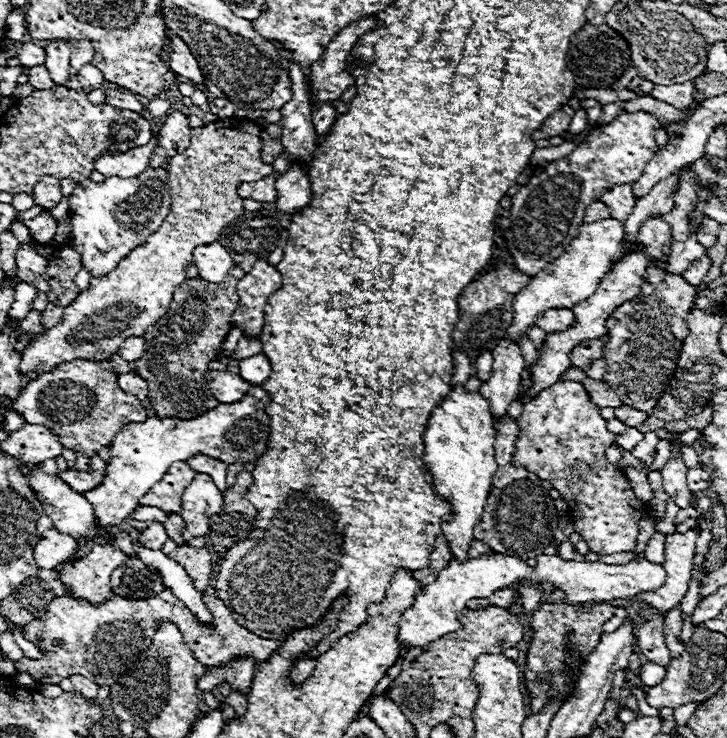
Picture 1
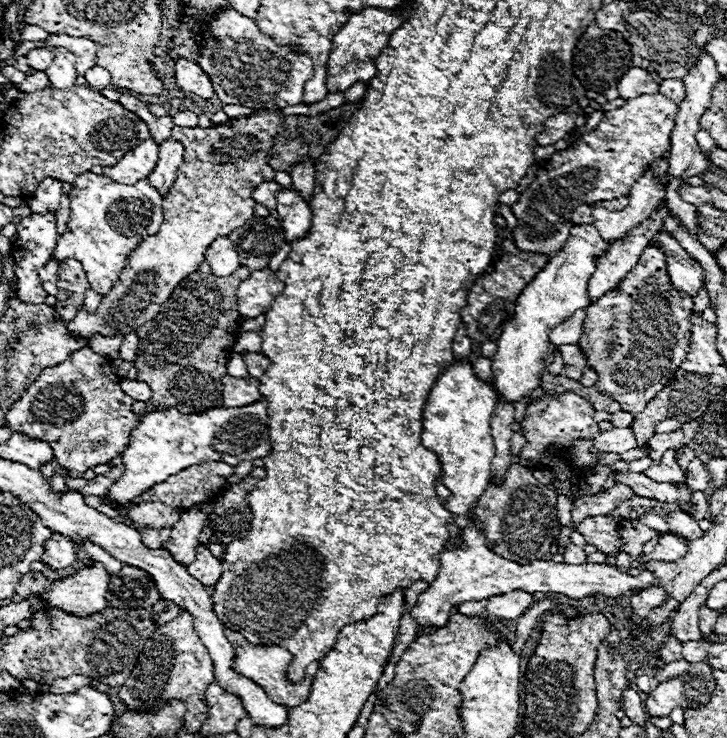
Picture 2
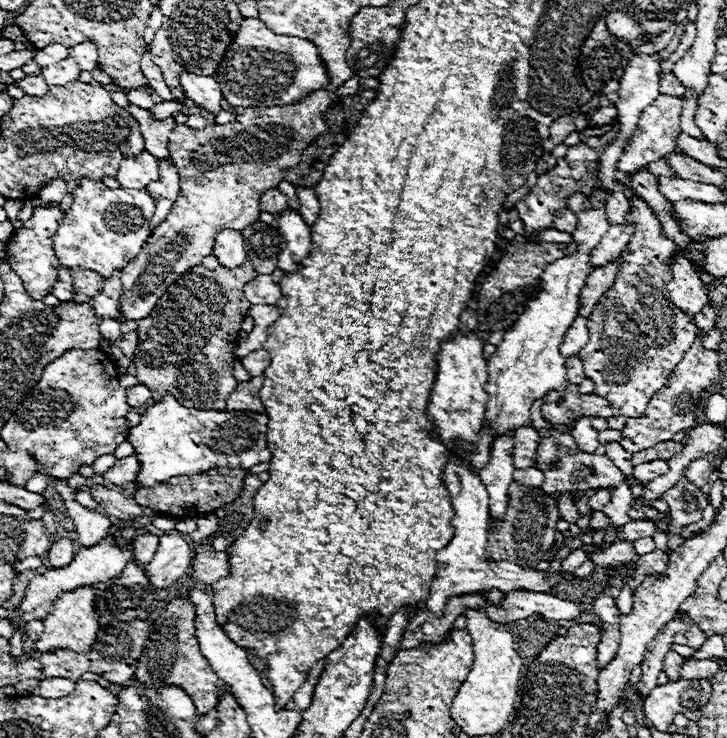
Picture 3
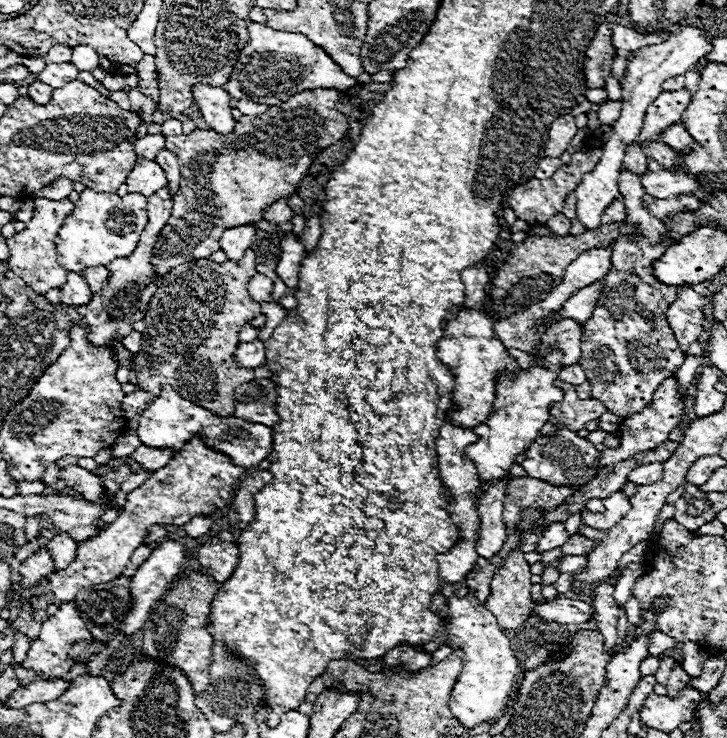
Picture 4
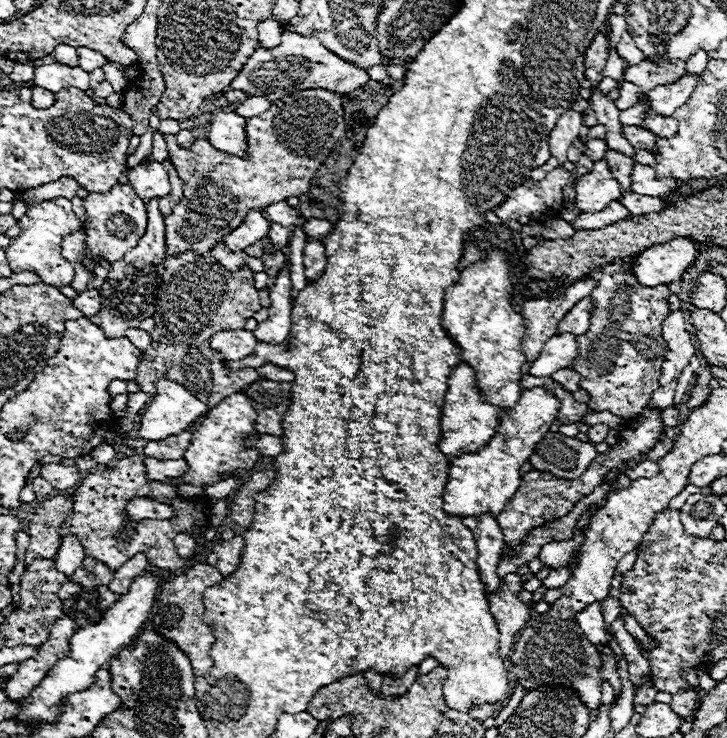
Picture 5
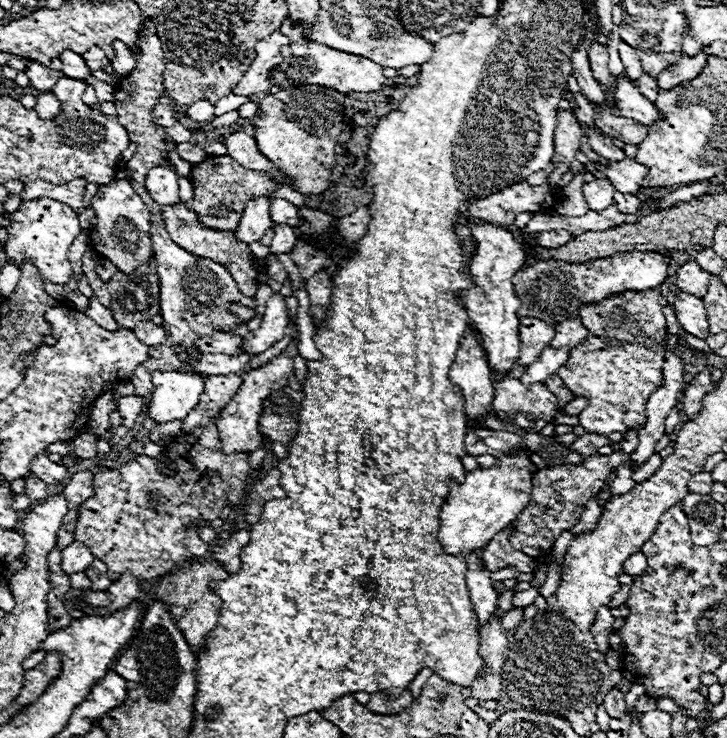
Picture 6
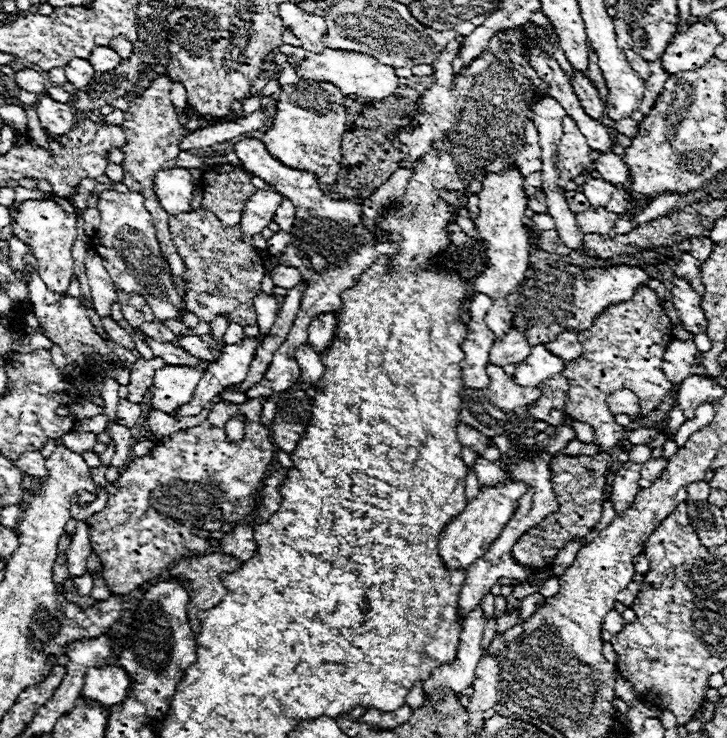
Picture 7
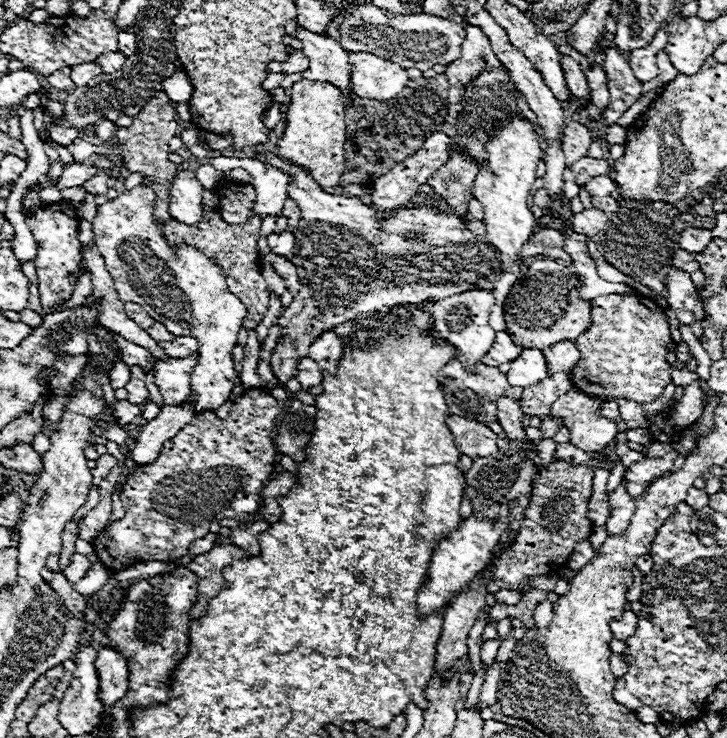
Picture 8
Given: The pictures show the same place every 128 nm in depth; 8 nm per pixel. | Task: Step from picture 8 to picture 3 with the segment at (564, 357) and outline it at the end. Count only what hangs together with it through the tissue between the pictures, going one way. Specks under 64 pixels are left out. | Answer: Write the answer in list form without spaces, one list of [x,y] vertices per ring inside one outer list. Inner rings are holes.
[[[616,256],[612,260],[612,264],[606,264],[604,268],[596,268],[584,284],[584,290],[580,292],[580,308],[578,314],[580,316],[590,316],[590,312],[594,310],[594,306],[598,304],[600,296],[614,284],[616,280],[616,272],[620,270],[620,256]]]

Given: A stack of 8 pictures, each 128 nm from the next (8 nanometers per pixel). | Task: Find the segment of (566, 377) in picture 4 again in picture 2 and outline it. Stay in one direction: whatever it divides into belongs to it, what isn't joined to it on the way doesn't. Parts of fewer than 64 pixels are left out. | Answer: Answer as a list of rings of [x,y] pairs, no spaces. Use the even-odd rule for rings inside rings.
[[[568,344],[568,346],[558,348],[558,350],[560,350],[562,362],[564,362],[564,374],[566,374],[568,378],[580,380],[584,368],[588,366],[588,360],[586,360],[586,356],[582,354],[582,350],[578,348],[578,344]]]

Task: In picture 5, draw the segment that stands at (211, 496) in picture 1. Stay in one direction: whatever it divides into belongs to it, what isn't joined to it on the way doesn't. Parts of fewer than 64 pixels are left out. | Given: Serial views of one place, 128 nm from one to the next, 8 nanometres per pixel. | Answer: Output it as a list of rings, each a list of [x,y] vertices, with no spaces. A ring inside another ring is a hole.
[[[144,572],[142,576],[136,576],[136,580],[130,584],[128,592],[106,612],[104,620],[100,620],[98,624],[80,626],[80,630],[72,634],[68,658],[60,660],[56,664],[56,668],[52,668],[48,672],[48,676],[42,680],[42,684],[36,690],[32,690],[32,694],[28,698],[24,698],[24,706],[18,714],[18,718],[20,720],[40,718],[42,722],[56,720],[58,702],[72,692],[80,692],[80,690],[88,688],[94,682],[96,670],[100,670],[100,666],[104,666],[108,660],[112,660],[118,654],[118,650],[122,650],[122,646],[128,646],[136,638],[136,634],[142,630],[144,622],[150,616],[152,604],[156,600],[158,582],[160,582],[160,578],[154,576],[152,572]]]

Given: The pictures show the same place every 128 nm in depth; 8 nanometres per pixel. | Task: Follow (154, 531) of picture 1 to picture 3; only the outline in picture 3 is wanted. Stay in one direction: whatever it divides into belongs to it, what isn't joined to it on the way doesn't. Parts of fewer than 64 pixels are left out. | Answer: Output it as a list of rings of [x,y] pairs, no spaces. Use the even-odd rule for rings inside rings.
[[[150,532],[136,536],[136,540],[134,540],[134,560],[138,564],[150,562],[154,558],[156,550],[158,550],[158,540],[160,540],[160,536],[150,534]]]

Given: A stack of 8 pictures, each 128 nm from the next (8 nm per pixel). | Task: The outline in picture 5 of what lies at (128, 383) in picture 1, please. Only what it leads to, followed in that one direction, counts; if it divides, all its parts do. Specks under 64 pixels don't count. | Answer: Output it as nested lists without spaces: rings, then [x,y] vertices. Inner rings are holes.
[[[144,392],[130,394],[128,402],[126,402],[126,412],[128,414],[140,414],[146,404],[148,404],[148,394],[144,394]]]

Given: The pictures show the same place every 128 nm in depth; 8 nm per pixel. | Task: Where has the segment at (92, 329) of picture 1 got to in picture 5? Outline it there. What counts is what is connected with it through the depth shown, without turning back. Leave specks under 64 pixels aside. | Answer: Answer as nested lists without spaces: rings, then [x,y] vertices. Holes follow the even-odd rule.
[[[312,88],[308,92],[294,92],[284,100],[274,102],[264,114],[246,118],[246,156],[232,156],[212,148],[206,138],[198,138],[190,148],[182,148],[176,136],[164,136],[168,144],[170,160],[174,162],[184,186],[184,198],[172,214],[166,216],[166,256],[178,256],[186,250],[196,254],[210,252],[228,232],[244,222],[244,216],[252,208],[264,208],[276,200],[288,200],[290,196],[300,196],[310,190],[310,180],[314,178],[324,158],[334,148],[334,144],[346,136],[346,120],[342,110],[342,98],[336,92]]]

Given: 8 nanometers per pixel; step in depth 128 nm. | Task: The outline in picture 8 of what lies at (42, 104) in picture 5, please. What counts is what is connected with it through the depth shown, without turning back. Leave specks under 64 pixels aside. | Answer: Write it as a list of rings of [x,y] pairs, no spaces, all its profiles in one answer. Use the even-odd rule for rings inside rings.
[[[52,116],[52,126],[50,126],[50,138],[58,144],[70,144],[74,138],[78,138],[78,132],[74,128],[66,128],[58,124],[60,116]]]

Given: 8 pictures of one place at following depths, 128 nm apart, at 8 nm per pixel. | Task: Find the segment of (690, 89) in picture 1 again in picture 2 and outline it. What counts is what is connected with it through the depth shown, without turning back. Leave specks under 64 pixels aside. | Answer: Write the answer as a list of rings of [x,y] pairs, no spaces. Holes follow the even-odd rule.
[[[662,80],[658,92],[662,96],[668,96],[674,104],[680,104],[686,98],[686,86],[682,80]]]

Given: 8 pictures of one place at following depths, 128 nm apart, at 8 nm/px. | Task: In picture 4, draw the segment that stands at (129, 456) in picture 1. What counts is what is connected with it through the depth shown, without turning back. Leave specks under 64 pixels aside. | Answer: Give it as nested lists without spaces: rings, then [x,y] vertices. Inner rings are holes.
[[[164,386],[162,394],[140,414],[136,436],[144,446],[152,446],[158,450],[170,448],[174,454],[178,454],[192,436],[200,436],[208,446],[212,446],[212,450],[224,452],[224,456],[228,456],[236,466],[242,468],[258,466],[268,456],[268,452],[272,452],[272,430],[268,426],[236,416],[230,416],[230,420],[220,418],[214,412],[180,398],[170,386]]]

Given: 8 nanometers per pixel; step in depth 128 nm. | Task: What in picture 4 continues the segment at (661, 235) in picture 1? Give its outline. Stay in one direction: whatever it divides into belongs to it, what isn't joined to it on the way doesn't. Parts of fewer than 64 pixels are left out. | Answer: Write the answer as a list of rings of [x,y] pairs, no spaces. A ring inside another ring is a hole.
[[[678,286],[676,292],[676,300],[668,308],[668,322],[680,348],[686,352],[688,346],[704,332],[706,296],[696,294],[690,286]]]

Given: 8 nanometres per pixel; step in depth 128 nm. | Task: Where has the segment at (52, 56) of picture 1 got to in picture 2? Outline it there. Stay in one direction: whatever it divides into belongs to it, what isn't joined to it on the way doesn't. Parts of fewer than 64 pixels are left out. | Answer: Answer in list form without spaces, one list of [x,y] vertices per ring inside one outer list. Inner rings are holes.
[[[26,24],[19,33],[25,41],[45,41],[48,33],[38,26]],[[48,46],[54,52],[54,62],[44,70],[48,74],[50,86],[54,88],[68,88],[76,80],[76,68],[74,68],[74,54],[60,46]]]

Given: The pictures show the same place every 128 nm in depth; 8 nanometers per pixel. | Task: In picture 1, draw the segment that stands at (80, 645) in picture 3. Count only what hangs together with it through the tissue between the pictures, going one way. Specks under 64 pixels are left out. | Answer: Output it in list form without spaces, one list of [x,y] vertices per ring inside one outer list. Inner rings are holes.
[[[110,542],[94,544],[90,554],[60,572],[60,580],[72,588],[70,596],[86,598],[88,602],[104,602],[112,594],[110,576],[116,568],[130,560],[126,552],[114,550]]]

